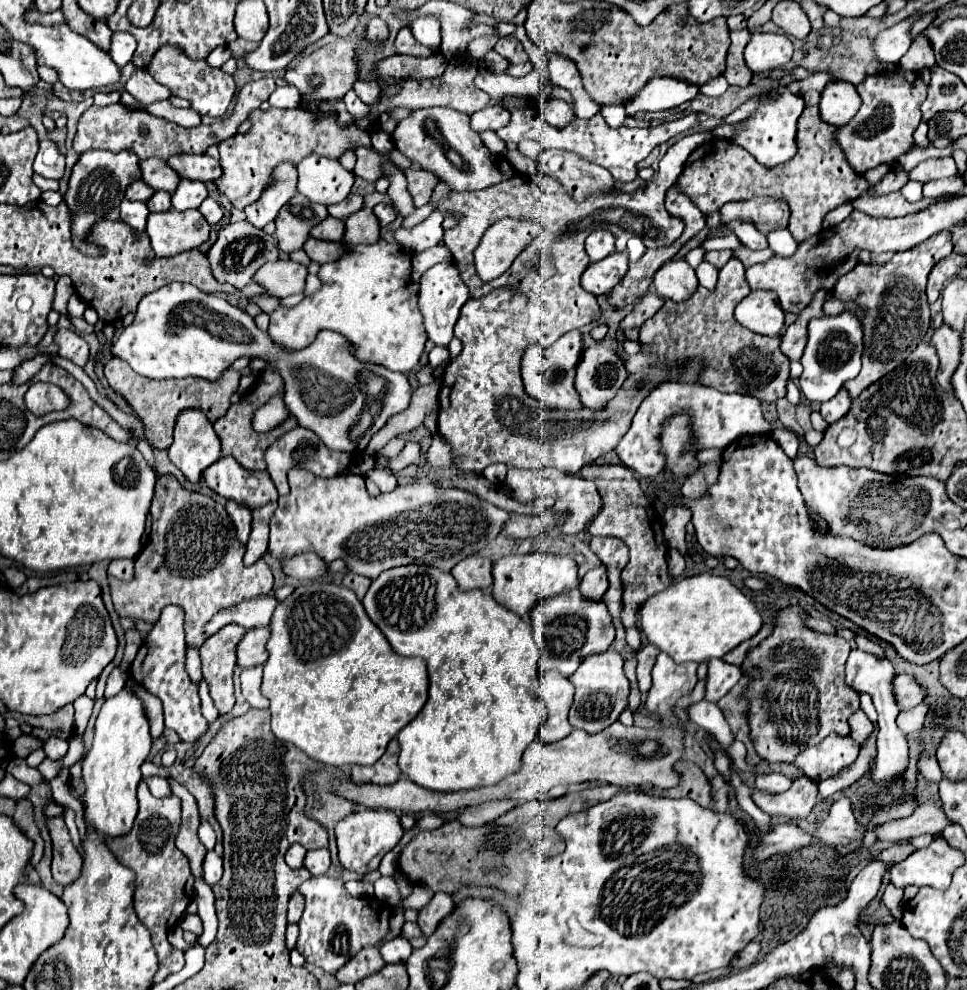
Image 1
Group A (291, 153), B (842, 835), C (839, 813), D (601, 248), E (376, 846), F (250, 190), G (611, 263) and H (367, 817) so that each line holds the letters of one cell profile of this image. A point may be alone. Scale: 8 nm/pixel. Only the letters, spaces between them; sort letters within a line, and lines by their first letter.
A F
B C
D
E H
G

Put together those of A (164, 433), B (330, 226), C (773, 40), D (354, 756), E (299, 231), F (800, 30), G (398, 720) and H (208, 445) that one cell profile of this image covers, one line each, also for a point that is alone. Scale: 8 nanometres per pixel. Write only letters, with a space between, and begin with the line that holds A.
A
B
C
D G
E
F
H

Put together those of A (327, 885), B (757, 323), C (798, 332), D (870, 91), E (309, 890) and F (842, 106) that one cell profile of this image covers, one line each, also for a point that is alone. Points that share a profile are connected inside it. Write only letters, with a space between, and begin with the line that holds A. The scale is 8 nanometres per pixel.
A E
B
C
D
F

